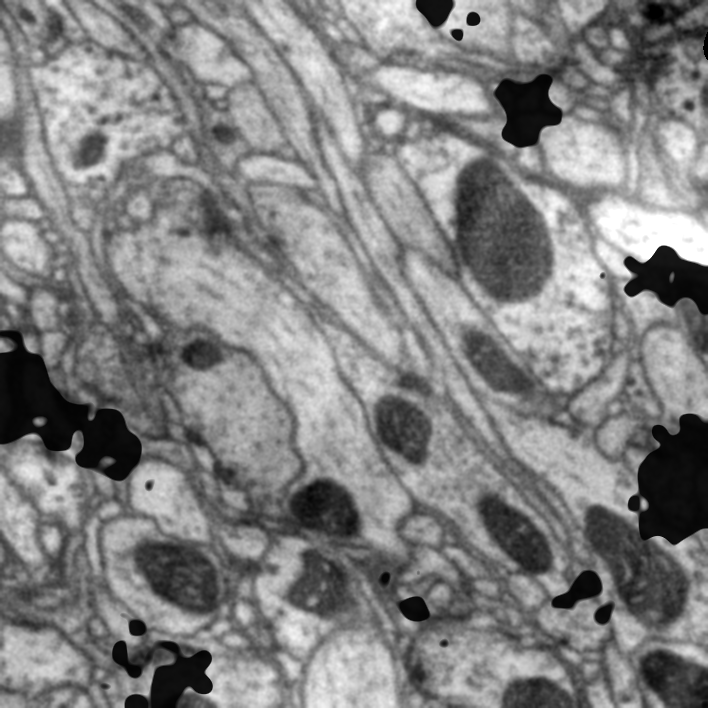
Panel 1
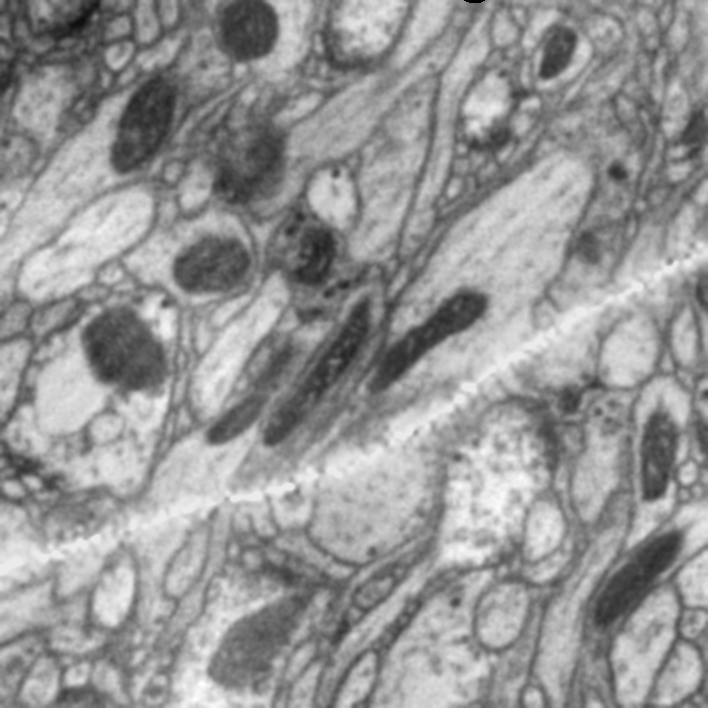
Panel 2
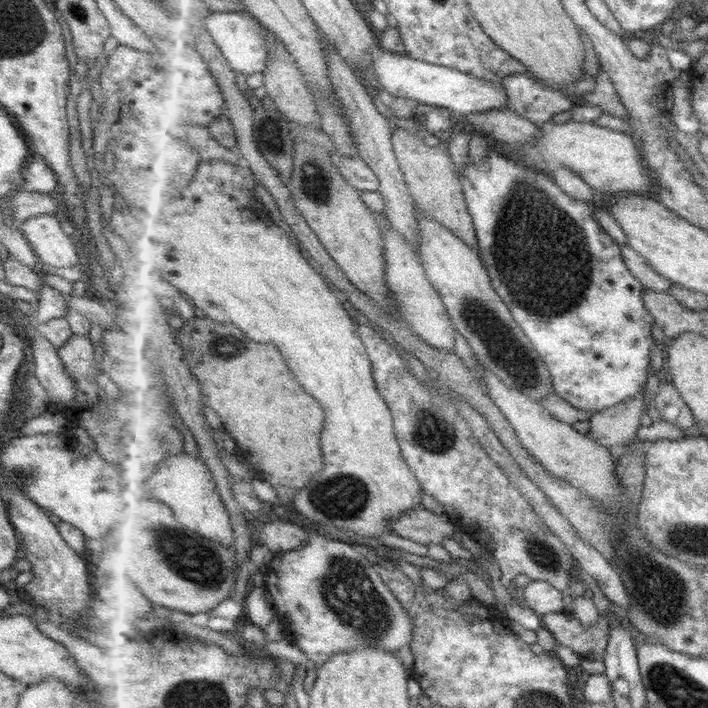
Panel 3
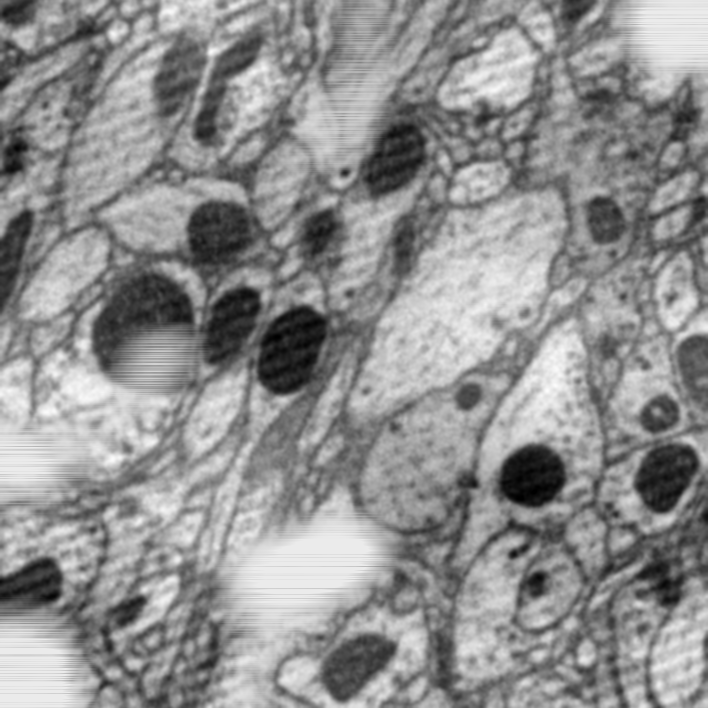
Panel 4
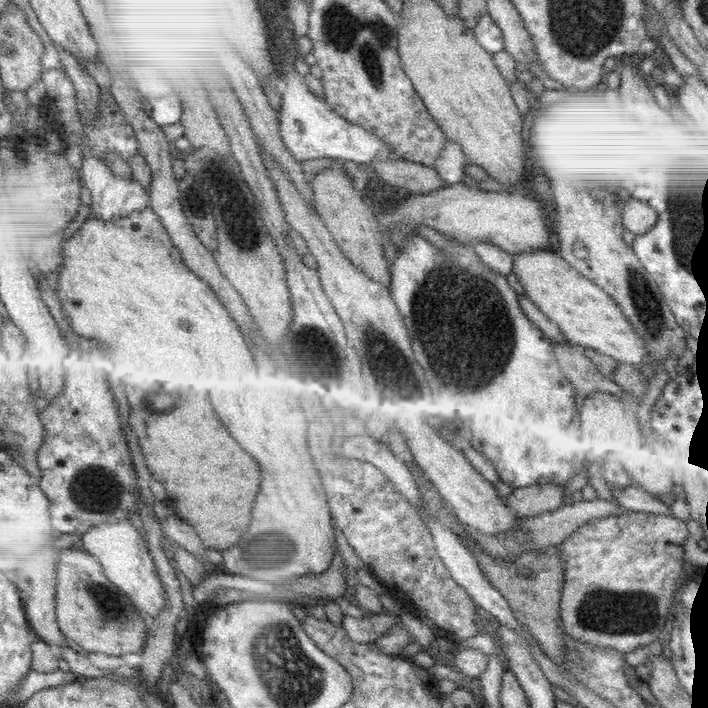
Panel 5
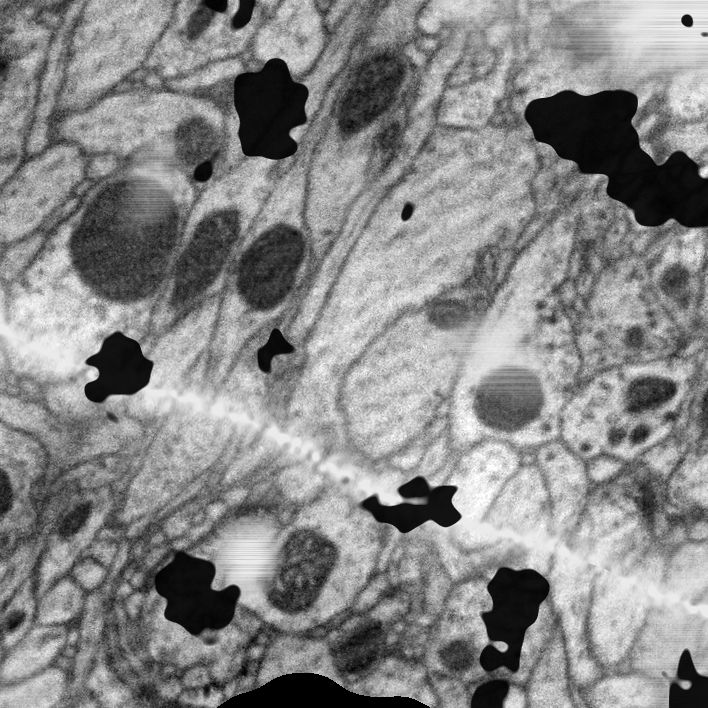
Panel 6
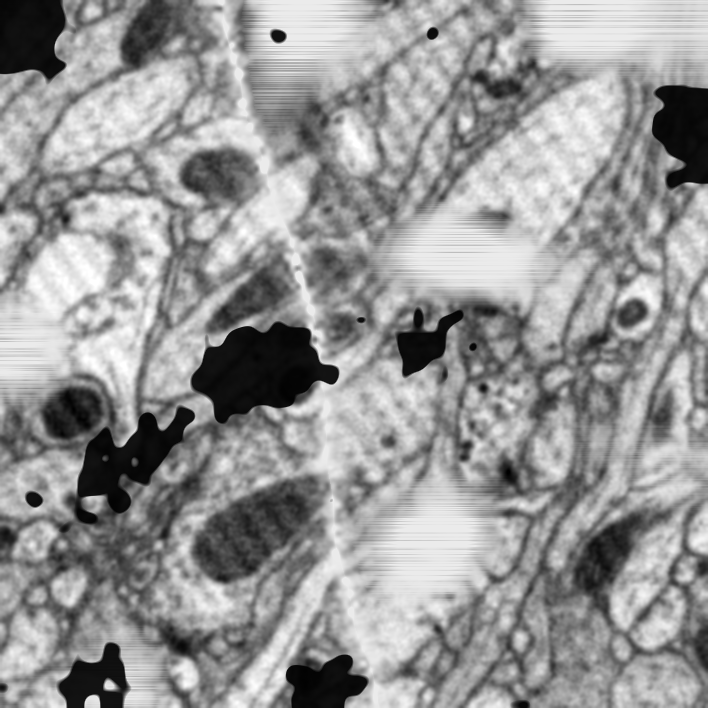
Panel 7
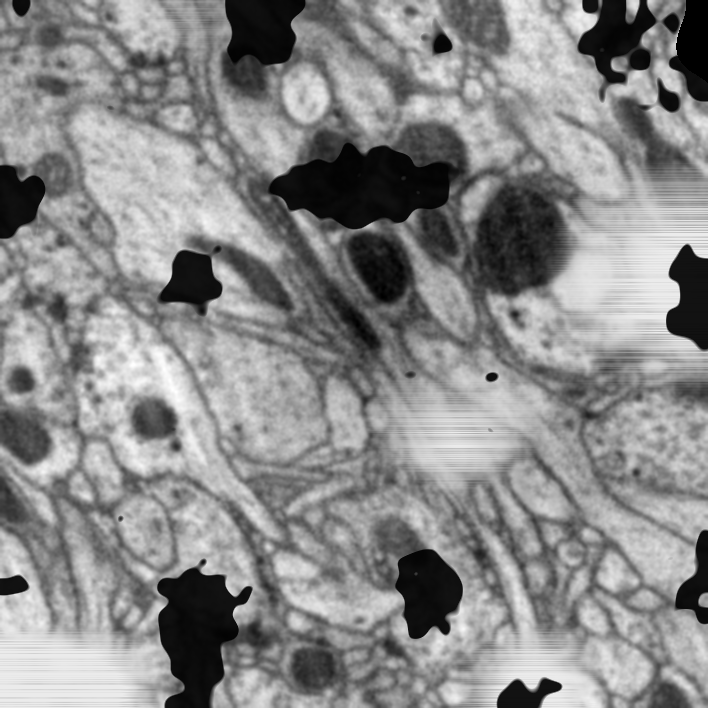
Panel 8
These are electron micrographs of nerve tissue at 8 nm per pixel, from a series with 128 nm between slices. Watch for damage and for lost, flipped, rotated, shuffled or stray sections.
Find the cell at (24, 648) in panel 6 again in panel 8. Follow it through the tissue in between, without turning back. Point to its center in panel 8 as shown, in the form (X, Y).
(594, 619)

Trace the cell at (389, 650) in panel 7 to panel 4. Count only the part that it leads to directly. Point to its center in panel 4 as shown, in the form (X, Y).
(484, 645)

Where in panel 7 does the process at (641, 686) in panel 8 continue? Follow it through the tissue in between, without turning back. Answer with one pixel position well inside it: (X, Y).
(34, 635)

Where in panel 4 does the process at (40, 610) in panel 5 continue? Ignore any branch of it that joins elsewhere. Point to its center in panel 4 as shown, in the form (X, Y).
(584, 535)

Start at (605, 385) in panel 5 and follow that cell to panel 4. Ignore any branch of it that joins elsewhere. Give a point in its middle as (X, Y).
(44, 338)

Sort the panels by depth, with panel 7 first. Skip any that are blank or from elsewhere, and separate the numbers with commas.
7, 2, 8, 4, 6, 5, 3, 1

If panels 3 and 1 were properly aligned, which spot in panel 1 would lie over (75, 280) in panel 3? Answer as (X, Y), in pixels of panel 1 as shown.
(39, 282)

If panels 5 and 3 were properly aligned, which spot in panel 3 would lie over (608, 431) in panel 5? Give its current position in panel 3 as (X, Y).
(694, 358)

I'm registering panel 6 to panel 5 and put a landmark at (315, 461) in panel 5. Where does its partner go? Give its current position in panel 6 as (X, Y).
(291, 366)

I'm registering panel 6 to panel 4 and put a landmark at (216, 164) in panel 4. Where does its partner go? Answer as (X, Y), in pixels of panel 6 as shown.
(201, 78)

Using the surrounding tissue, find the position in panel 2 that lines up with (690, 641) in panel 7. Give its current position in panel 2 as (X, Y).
(702, 690)

